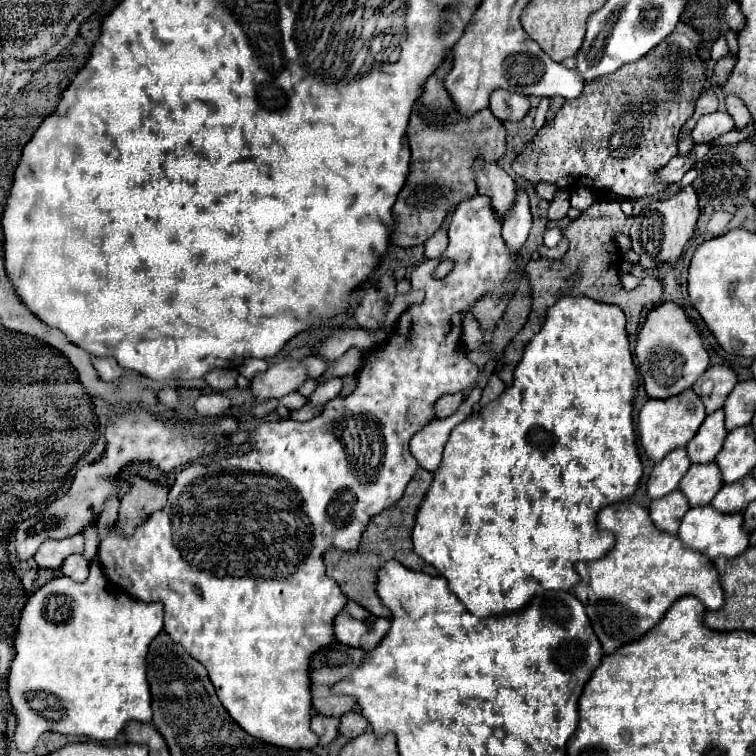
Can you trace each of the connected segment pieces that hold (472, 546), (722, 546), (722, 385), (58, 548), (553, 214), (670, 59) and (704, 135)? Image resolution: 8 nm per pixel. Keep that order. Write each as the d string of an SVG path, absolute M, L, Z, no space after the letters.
M564 297L554 307L548 309L546 323L540 333L526 345L522 361L514 371L514 383L492 403L488 403L480 413L470 415L460 425L454 427L450 439L444 447L444 459L440 469L434 473L430 491L426 493L418 515L416 527L412 531L414 551L430 565L434 565L450 583L454 595L468 607L468 611L480 619L488 615L506 615L524 609L536 595L546 591L564 589L570 591L578 581L574 565L578 561L592 561L604 557L614 547L614 535L608 531L598 531L596 515L604 505L620 503L630 497L642 479L642 463L636 447L636 433L632 423L632 399L638 389L638 371L632 361L628 335L624 331L626 319L620 307L596 303L586 297Z
M706 505L706 507L696 507L690 509L680 525L678 537L692 549L708 555L710 559L718 557L718 555L726 555L726 557L736 557L740 555L746 547L748 547L748 537L750 533L744 531L744 513L720 513L714 507Z
M714 365L694 383L692 389L702 399L706 413L714 413L716 409L720 409L724 405L726 397L730 395L730 391L734 389L736 383L738 383L738 377L730 367Z
M68 537L62 541L44 541L42 547L36 551L36 563L38 567L48 567L48 569L58 569L60 563L72 553L82 553L84 551L84 537Z
M560 189L560 191L556 193L556 197L554 197L554 201L550 203L550 209L548 209L548 219L550 219L550 221L558 221L558 219L566 217L568 209L570 209L568 191L562 191L562 189Z
M678 23L676 29L672 31L672 35L668 35L668 39L664 39L664 43L658 43L648 55L644 55L644 59L638 59L636 63L632 65L624 65L620 67L620 71L614 71L610 75L604 75L600 79L592 79L586 83L584 87L584 93L578 97L578 99L572 99L572 101L566 101L562 105L562 109L556 113L556 117L544 125L534 137L532 141L524 147L524 151L518 155L518 159L512 163L512 169L516 172L516 175L528 179L530 183L538 185L538 183L552 183L556 187L562 187L562 189L568 189L568 187L574 187L574 189L580 189L580 187L588 187L588 189L608 189L612 193L616 193L618 197L622 199L642 199L642 197L650 197L650 195L658 195L662 191L666 191L670 187L670 183L664 183L656 177L656 171L660 171L674 155L678 155L678 135L680 135L680 129L682 125L686 123L686 119L694 113L694 107L696 107L696 101L698 97L702 95L702 91L706 89L706 65L704 61L698 57L698 43L702 41L700 33L688 25L688 23Z
M714 111L714 113L708 113L698 119L698 123L692 131L692 137L694 137L694 143L710 143L716 137L720 137L732 129L736 129L734 119L726 111Z

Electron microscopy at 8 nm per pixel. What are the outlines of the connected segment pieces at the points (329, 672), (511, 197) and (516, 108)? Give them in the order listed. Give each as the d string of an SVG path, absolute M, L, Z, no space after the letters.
M332 645L328 649L318 651L310 663L310 679L312 679L312 703L320 715L342 717L344 713L356 709L356 701L348 695L336 695L332 687L348 677L364 659L366 651Z
M482 163L476 165L476 183L478 193L490 197L490 207L496 211L496 217L504 221L504 215L516 201L516 183L514 179L498 165L498 163Z
M496 89L490 97L490 109L500 121L520 121L530 111L530 97Z

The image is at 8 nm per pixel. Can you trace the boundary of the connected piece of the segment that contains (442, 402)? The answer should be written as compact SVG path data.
M452 393L452 395L444 395L444 397L440 397L438 403L436 403L436 407L434 407L434 409L436 409L436 417L442 419L442 417L452 415L454 411L458 411L458 407L462 405L464 399L466 399L464 393Z

